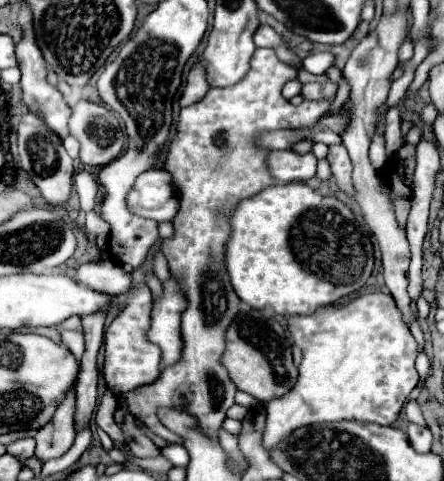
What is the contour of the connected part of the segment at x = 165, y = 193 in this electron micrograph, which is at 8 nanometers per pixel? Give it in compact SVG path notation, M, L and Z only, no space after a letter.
M148 169L140 173L126 197L128 211L132 215L172 221L176 215L176 193L172 193L172 181L164 169Z

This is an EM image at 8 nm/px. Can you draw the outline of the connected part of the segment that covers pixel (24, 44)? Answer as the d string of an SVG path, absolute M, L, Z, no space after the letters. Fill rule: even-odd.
M24 23L24 25L22 25L22 39L20 39L20 43L16 45L16 57L18 57L18 67L20 67L20 71L22 71L22 83L20 83L20 85L22 85L22 91L24 91L22 103L24 103L28 109L32 109L34 113L38 113L38 115L50 125L50 129L52 129L56 135L60 135L60 137L64 139L64 137L68 135L68 121L70 121L72 109L70 109L68 103L64 101L62 93L46 81L48 69L46 69L46 61L44 61L44 57L42 57L42 51L40 51L40 47L38 47L38 43L36 43L36 35L34 35L32 23Z

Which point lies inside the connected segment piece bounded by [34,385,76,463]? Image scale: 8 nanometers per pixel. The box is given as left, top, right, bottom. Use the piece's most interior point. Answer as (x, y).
(54, 438)

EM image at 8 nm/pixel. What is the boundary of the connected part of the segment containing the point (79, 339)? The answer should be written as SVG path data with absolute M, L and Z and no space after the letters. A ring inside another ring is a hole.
M62 331L62 345L74 353L74 357L80 361L84 353L84 333L82 331Z

